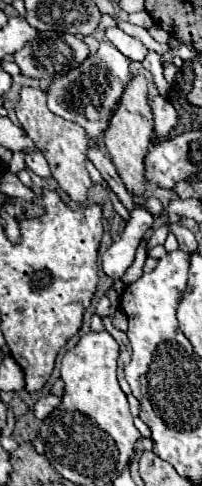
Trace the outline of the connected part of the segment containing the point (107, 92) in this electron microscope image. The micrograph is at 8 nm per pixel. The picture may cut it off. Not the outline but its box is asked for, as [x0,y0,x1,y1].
[47,41,135,211]

